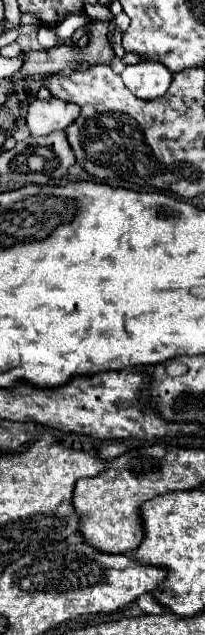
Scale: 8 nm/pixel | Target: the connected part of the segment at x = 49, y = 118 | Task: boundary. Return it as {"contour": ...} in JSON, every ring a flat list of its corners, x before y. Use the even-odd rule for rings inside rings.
{"contour":[[60,98,34,100,26,112,26,126,32,136,46,136,56,130,64,130,78,118,78,106]]}

